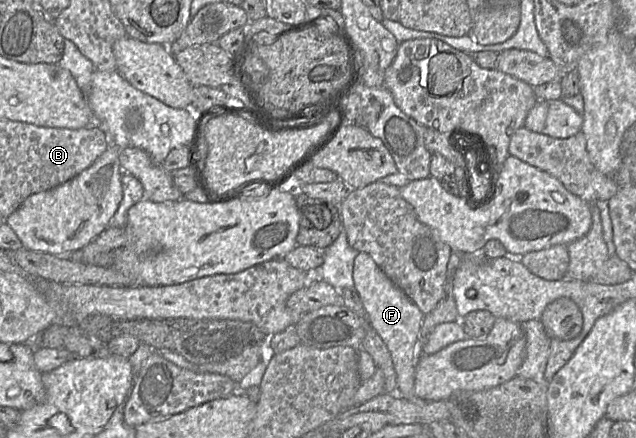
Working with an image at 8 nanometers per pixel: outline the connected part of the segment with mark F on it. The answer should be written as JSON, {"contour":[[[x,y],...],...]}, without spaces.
{"contour":[[[359,252],[353,264],[353,282],[371,326],[386,344],[397,375],[397,391],[401,397],[415,397],[415,370],[421,356],[419,332],[425,314],[377,266],[369,254]]]}

